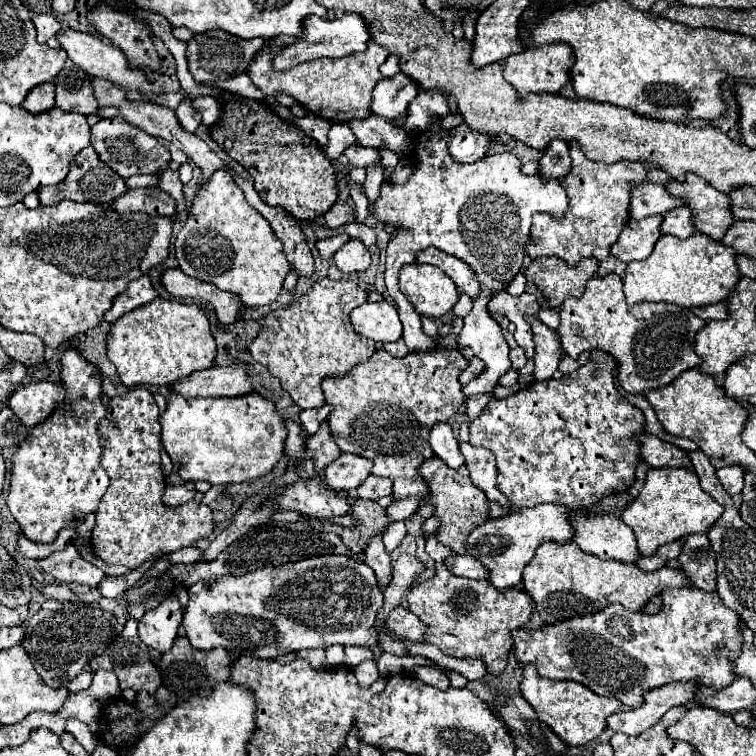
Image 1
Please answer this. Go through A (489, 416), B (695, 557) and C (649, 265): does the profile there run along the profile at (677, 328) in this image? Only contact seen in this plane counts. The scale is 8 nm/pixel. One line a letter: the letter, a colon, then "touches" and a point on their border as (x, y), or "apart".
A: touches (606, 352)
B: apart
C: touches (650, 300)

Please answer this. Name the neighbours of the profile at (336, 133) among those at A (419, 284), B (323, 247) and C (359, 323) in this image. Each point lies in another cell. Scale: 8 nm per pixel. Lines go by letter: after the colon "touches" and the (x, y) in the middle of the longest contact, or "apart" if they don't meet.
A: apart
B: apart
C: apart

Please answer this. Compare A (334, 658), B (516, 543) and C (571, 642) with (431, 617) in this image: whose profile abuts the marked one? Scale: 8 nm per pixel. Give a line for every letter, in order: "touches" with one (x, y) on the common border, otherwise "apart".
A: apart
B: touches (502, 589)
C: touches (510, 635)

